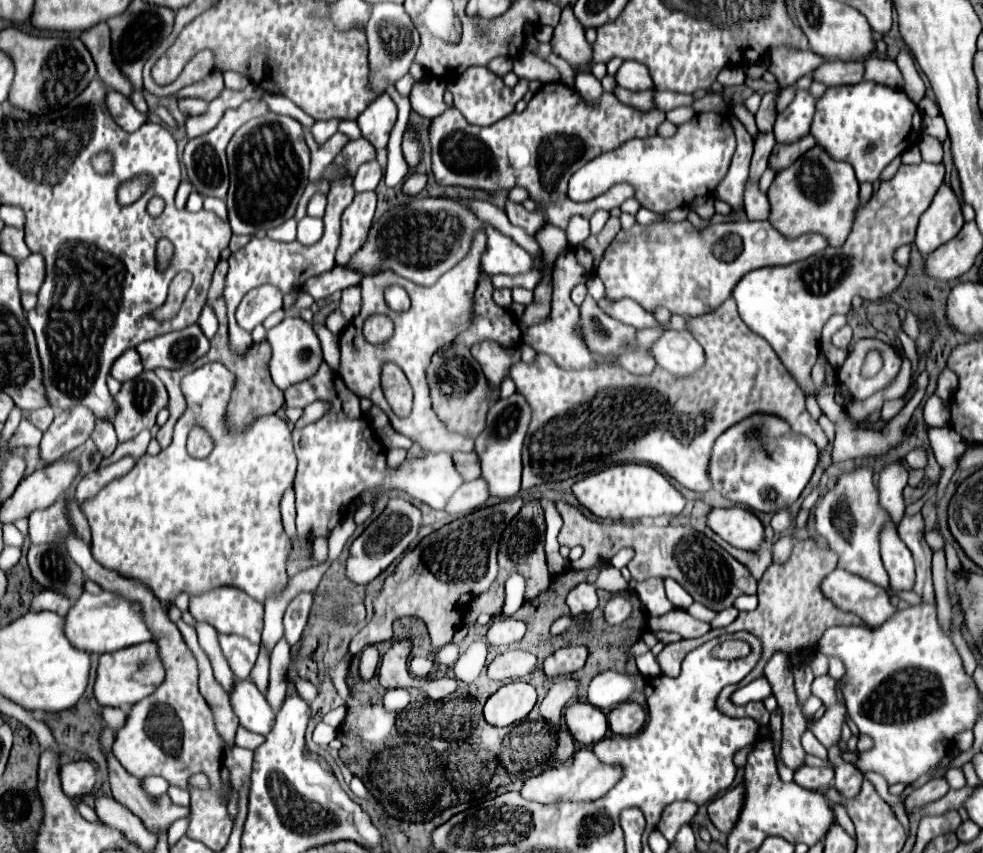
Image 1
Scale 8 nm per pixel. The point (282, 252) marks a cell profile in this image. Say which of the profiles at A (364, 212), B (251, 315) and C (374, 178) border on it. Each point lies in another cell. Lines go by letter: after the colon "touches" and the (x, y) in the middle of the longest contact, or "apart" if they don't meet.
A: touches (340, 228)
B: touches (245, 295)
C: touches (352, 185)

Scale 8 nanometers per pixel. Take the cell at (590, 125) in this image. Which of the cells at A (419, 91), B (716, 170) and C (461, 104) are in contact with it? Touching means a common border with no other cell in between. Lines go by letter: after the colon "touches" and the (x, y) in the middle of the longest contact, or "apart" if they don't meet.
A: touches (442, 113)
B: touches (614, 184)
C: touches (478, 124)

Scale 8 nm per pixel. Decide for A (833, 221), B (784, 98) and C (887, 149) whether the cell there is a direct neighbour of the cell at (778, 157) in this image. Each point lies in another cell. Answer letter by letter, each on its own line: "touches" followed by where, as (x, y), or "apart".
A: touches (797, 159)
B: apart
C: touches (813, 136)

